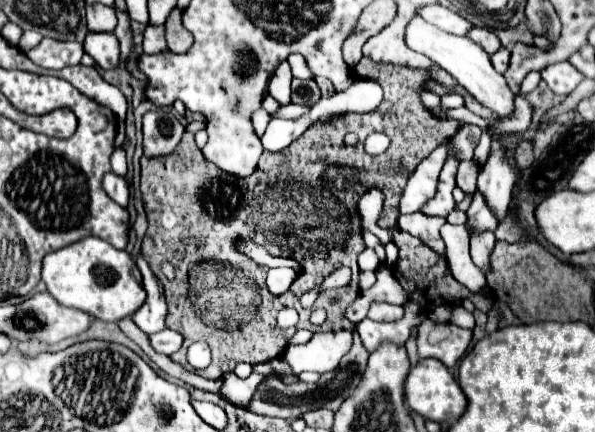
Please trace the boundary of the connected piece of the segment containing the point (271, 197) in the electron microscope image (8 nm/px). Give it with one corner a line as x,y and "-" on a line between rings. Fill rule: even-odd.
362,58
354,68
354,78
362,80
374,80
384,90
384,100
378,104
376,110
366,114
342,114
328,122
316,122
310,126
310,130
304,132
302,138
298,138
292,146
288,146
282,152
266,152
260,156
258,168
248,178
230,176
222,170
218,170
214,164
206,162
202,158
202,152
198,150
194,142
194,134
184,132
182,142
178,144
176,152
166,158
146,158
142,156
142,200
144,210
148,216
148,232
144,236
146,242
142,242
142,256
150,264
150,270
164,286
164,296
168,302
168,318
166,326
180,332
184,336
182,348
172,354
172,360
184,366
186,370
190,364
186,362
186,350
192,342
202,340
212,350
212,362
204,370
192,370
194,374
202,378
216,380
218,374
234,370
236,364
248,362
248,364
260,364
268,362
276,356
280,356
286,348
286,340
298,330
308,328
310,332
332,332
332,330
352,330
354,324
348,322
342,314
344,308
354,302
358,296
358,254
366,248
362,238
362,220
358,214
358,198
370,188
380,188
384,192
384,208
398,208
402,190
408,182
408,176
414,172
416,164
426,158
434,148
438,148
444,140
450,140
458,128
458,120
438,120
432,116
432,112
422,104
420,92
426,88
426,82
430,80
430,74
426,70
414,70
408,66
398,64
382,64
374,62
370,58
-
348,132
358,134
356,146
346,146
344,136
-
372,132
384,132
390,136
390,148
382,152
380,156
370,156
364,152
364,140
-
238,238
250,238
258,244
262,244
272,256
292,258
302,266
302,272
296,276
292,286
286,294
274,296
266,288
266,272
268,268
262,268
248,260
246,256
238,254
234,242
-
164,260
170,260
176,266
176,280
168,282
160,270
160,264
-
340,264
352,268
352,280
348,286
338,290
322,290
314,302
314,308
324,308
328,312
328,318
322,326
312,326
308,318
300,318
300,326
290,330
280,330
276,326
276,314
284,306
292,306
298,312
300,308
300,296
308,290
320,288
322,280
332,274

